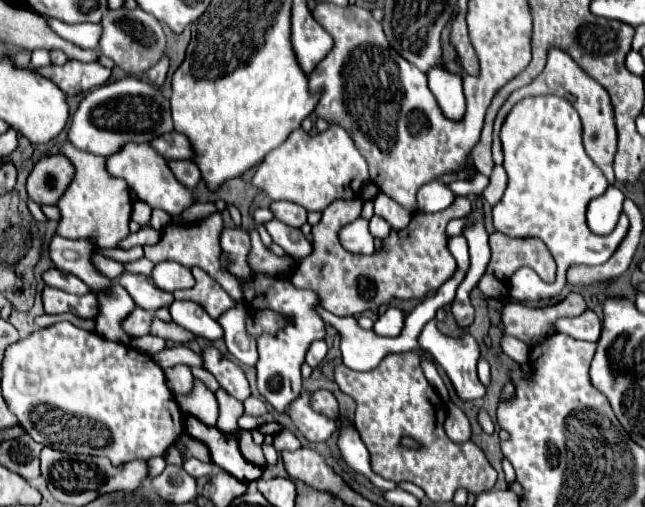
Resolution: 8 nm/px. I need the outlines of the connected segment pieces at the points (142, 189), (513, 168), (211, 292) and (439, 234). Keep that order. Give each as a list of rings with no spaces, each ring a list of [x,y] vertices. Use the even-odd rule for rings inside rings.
[[[126,143],[118,153],[106,159],[106,171],[112,177],[124,179],[128,187],[138,195],[140,201],[148,203],[152,209],[164,209],[168,215],[180,215],[188,205],[194,203],[194,195],[190,189],[184,189],[182,183],[176,181],[172,171],[166,165],[166,159],[156,153],[150,143]]]
[[[542,95],[542,97],[528,97],[516,103],[504,121],[500,139],[502,139],[502,149],[504,149],[504,169],[508,173],[508,187],[504,191],[504,197],[492,209],[494,227],[496,231],[506,233],[510,237],[542,239],[556,261],[556,281],[552,285],[544,283],[534,271],[522,269],[522,271],[516,271],[516,275],[512,275],[512,279],[508,281],[508,293],[516,301],[552,299],[560,295],[566,283],[566,269],[570,265],[599,265],[608,261],[628,231],[628,219],[622,213],[616,229],[604,237],[594,235],[588,229],[586,207],[594,197],[600,197],[606,191],[608,181],[602,175],[602,171],[594,165],[594,161],[586,155],[584,145],[582,145],[582,123],[580,123],[578,113],[568,105],[568,101],[554,97],[554,95]]]
[[[192,267],[192,275],[196,279],[196,285],[192,289],[186,289],[186,291],[176,291],[174,297],[182,297],[182,299],[190,299],[198,305],[202,305],[208,315],[212,319],[218,319],[222,313],[226,313],[228,309],[234,309],[238,305],[244,305],[244,301],[236,301],[232,299],[222,287],[220,283],[210,277],[204,269],[200,267]]]
[[[456,197],[456,201],[440,211],[438,217],[416,213],[408,227],[400,231],[392,229],[390,237],[384,241],[384,251],[374,255],[354,255],[346,251],[338,241],[338,231],[342,229],[342,225],[352,223],[356,217],[360,217],[360,211],[362,199],[338,199],[336,203],[326,207],[320,223],[312,227],[312,255],[300,259],[292,271],[292,285],[300,289],[312,289],[326,311],[344,317],[358,315],[366,309],[376,311],[392,297],[424,299],[436,293],[456,273],[456,259],[452,259],[452,255],[448,255],[448,249],[444,249],[444,243],[448,241],[444,227],[450,219],[466,217],[470,213],[470,201],[466,197]],[[396,253],[400,253],[400,257],[396,257]]]

